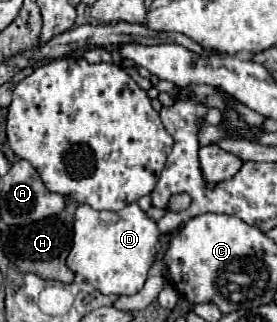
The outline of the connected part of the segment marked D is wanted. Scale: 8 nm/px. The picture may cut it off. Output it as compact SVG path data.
M130 203L122 211L96 211L90 205L78 205L74 245L66 265L102 295L134 295L142 289L148 269L152 267L158 237L160 231L156 223L146 217L138 203Z

